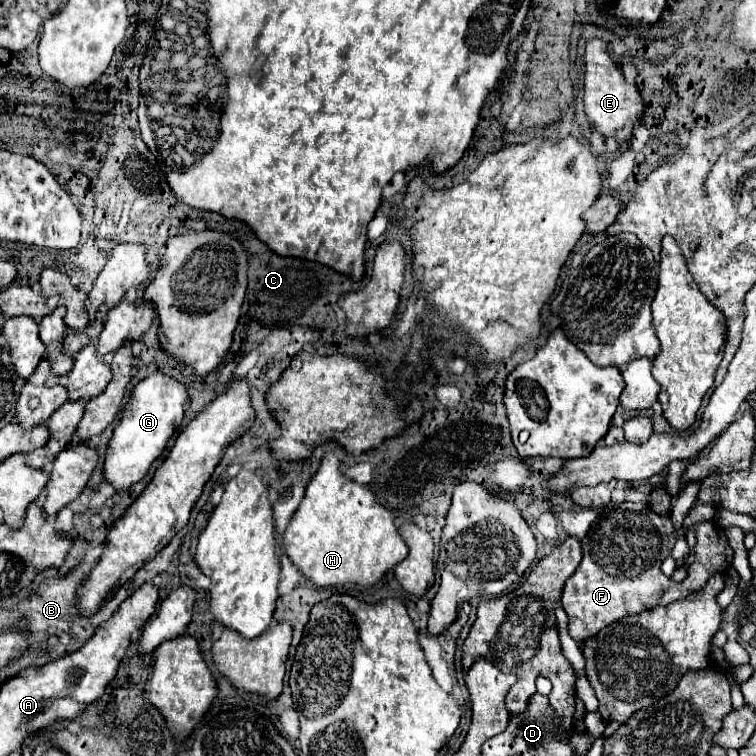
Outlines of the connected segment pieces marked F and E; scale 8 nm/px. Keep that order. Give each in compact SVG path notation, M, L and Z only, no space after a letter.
M625 501L621 507L615 507L613 511L605 513L597 521L597 527L593 523L589 533L581 539L583 559L577 571L565 583L561 597L561 605L569 617L569 635L579 645L583 645L587 637L597 635L603 627L627 615L681 601L691 591L701 589L711 575L723 573L733 561L733 549L729 547L723 531L713 523L699 523L693 529L697 533L695 561L687 569L687 579L675 583L673 579L665 577L659 569L661 561L671 555L677 537L669 517L661 517L655 511L649 511L647 507L631 507L631 503Z
M591 39L585 51L585 93L583 109L593 127L605 137L615 137L619 143L629 143L633 137L633 127L643 119L643 99L637 87L631 87L619 67L611 61L611 55L601 39Z

